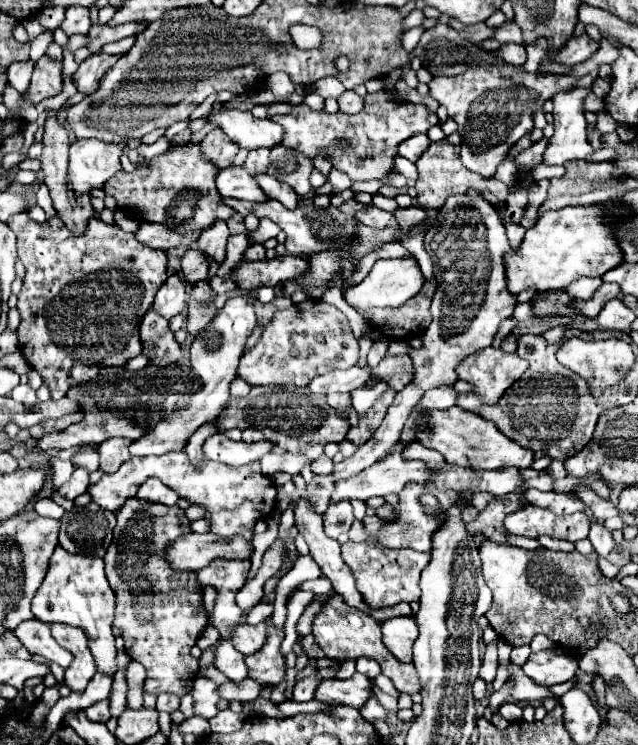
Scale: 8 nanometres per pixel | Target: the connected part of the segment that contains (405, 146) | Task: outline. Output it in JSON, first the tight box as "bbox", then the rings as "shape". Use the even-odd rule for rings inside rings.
{"bbox":[399,134,431,162],"shape":[[[415,134],[411,138],[407,138],[403,144],[399,144],[399,154],[411,162],[415,162],[431,144],[431,140],[427,138],[427,134]]]}

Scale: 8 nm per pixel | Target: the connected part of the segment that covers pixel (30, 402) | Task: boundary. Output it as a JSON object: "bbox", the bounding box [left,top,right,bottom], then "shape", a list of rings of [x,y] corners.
{"bbox":[11,384,39,408],"shape":[[[19,384],[19,386],[11,392],[11,398],[17,400],[17,402],[21,402],[21,404],[25,404],[27,408],[33,408],[33,406],[39,402],[35,390],[33,390],[31,386],[27,386],[27,384]]]}

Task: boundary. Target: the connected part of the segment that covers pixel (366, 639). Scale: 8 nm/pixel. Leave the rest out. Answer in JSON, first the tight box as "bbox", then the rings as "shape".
{"bbox":[313,594,419,694],"shape":[[[333,594],[333,596],[329,596],[327,602],[323,602],[319,614],[313,620],[313,636],[315,636],[315,642],[321,646],[321,650],[325,652],[325,656],[337,658],[337,660],[355,660],[361,656],[375,658],[381,666],[381,672],[393,680],[393,684],[399,692],[407,692],[407,694],[419,692],[415,666],[413,664],[401,664],[399,660],[395,660],[395,656],[381,642],[379,622],[373,620],[363,610],[345,604],[343,596]]]}

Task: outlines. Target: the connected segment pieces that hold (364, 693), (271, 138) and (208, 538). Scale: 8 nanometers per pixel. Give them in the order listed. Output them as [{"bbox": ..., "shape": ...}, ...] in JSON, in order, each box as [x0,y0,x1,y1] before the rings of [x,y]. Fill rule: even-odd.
[{"bbox":[315,672,373,708],"shape":[[[355,672],[349,680],[321,680],[315,688],[315,700],[325,702],[329,706],[361,708],[371,694],[373,690],[369,678],[359,672]]]},{"bbox":[207,108,283,150],"shape":[[[213,108],[207,122],[219,126],[229,140],[237,142],[241,148],[253,150],[259,146],[275,146],[283,136],[283,128],[271,120],[255,118],[251,112],[235,108]]]},{"bbox":[167,532,253,570],"shape":[[[191,532],[187,536],[179,536],[167,546],[167,560],[173,570],[201,570],[215,558],[245,560],[251,558],[251,554],[253,544],[245,542],[241,536],[225,542],[215,542],[213,532]]]}]

